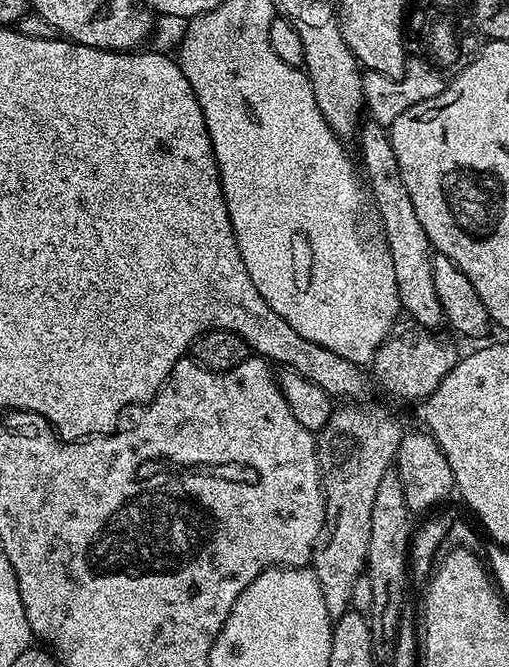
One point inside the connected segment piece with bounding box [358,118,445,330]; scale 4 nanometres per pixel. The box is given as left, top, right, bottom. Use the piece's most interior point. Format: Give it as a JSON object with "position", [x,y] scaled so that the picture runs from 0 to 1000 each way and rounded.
{"position":[807,379]}

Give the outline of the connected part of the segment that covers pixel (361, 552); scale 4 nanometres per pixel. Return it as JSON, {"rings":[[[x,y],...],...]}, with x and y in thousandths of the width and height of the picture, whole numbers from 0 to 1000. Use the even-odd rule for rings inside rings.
{"rings":[[[699,603],[686,612],[662,610],[644,630],[644,636],[621,654],[621,685],[629,700],[629,730],[637,735],[637,771],[640,775],[640,808],[613,829],[611,853],[621,859],[625,879],[633,879],[633,897],[640,901],[640,915],[658,927],[692,910],[695,873],[717,862],[727,819],[727,769],[735,760],[735,741],[750,711],[758,711],[774,696],[778,676],[786,667],[790,642],[754,612],[705,612]]]}

